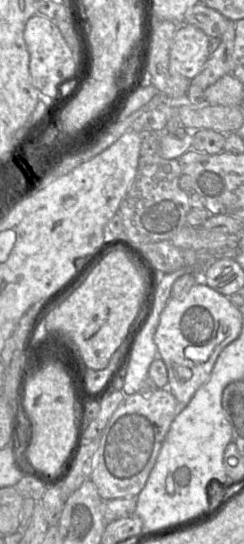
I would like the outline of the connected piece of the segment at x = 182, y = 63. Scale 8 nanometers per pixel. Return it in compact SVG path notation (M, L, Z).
M180 24L170 48L171 72L193 80L210 56L210 38L191 24Z

